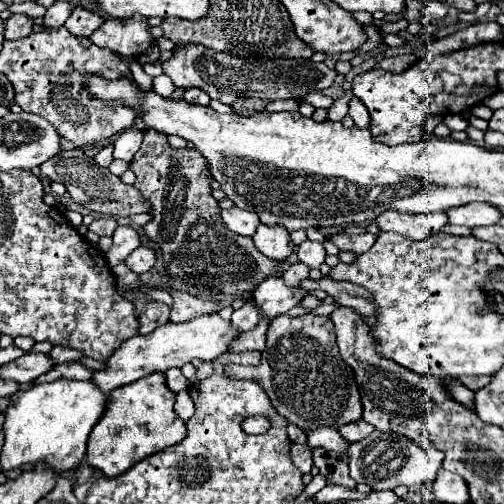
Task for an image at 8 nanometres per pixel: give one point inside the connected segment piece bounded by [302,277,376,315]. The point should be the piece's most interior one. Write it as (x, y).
(353, 296)

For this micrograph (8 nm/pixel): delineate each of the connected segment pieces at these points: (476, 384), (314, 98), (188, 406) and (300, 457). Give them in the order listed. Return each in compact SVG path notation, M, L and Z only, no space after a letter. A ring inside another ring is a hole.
M460 377L458 381L460 381L464 387L468 387L468 389L472 389L472 391L476 391L476 389L480 389L482 385L490 383L490 377Z
M308 93L308 97L304 97L302 101L310 103L312 107L324 107L324 109L328 109L332 105L332 99L326 95L320 95L320 93Z
M182 389L182 391L176 395L176 407L174 407L174 409L176 409L178 417L182 417L184 421L192 417L194 405L192 405L192 397L190 397L188 389Z
M292 443L290 445L290 457L292 457L292 463L296 465L298 471L310 473L310 469L312 469L312 451L310 451L308 445Z

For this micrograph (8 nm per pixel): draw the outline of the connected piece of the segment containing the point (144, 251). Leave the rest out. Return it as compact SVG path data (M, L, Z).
M138 247L138 249L126 259L126 267L132 269L134 273L142 275L142 273L146 273L146 271L152 269L154 261L156 261L156 253L154 253L152 249L148 249L148 247Z

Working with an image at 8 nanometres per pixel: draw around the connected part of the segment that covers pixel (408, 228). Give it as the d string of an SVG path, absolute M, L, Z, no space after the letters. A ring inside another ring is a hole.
M384 211L376 219L376 225L380 231L392 231L412 241L422 241L424 237L438 233L446 225L446 221L448 221L446 213L410 215L410 213L400 213L400 211Z

